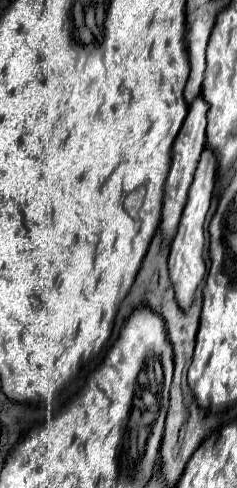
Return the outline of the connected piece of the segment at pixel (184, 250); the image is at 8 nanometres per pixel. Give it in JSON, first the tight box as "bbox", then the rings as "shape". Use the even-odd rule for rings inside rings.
{"bbox":[169,148,217,310],"shape":[[[205,148],[199,164],[197,164],[197,172],[193,178],[193,184],[189,188],[189,196],[187,196],[187,204],[179,222],[179,230],[171,242],[171,254],[169,254],[169,276],[171,276],[171,284],[175,290],[175,298],[177,304],[187,310],[193,302],[193,294],[199,286],[199,282],[205,276],[205,262],[203,262],[203,244],[205,244],[205,236],[203,236],[203,222],[205,222],[205,214],[209,210],[209,200],[211,200],[211,192],[215,186],[215,174],[217,174],[217,158],[213,154],[213,150]]]}

